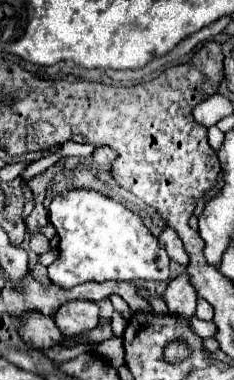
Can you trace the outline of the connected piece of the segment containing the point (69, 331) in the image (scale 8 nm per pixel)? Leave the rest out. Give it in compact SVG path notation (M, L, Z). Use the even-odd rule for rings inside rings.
M68 301L54 315L58 329L64 335L80 335L98 325L98 305L92 301Z

